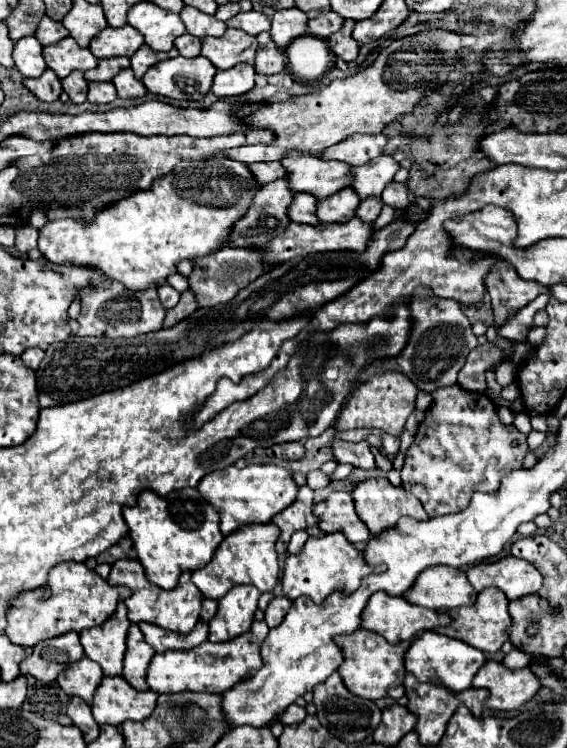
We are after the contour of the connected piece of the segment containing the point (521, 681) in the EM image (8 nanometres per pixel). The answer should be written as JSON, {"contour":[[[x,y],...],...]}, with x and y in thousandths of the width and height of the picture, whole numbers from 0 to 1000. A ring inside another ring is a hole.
{"contour":[[[862,882],[838,901],[834,917],[862,922],[862,933],[852,939],[855,947],[908,949],[929,941],[947,928],[947,922],[954,920],[954,909],[933,890],[898,896],[884,885]]]}

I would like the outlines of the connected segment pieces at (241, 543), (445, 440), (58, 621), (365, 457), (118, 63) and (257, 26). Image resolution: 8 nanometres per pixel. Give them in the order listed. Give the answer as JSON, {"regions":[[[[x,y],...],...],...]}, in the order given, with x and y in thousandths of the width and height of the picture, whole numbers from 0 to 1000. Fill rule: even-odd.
{"regions":[[[[481,698],[471,701],[436,701],[393,719],[379,735],[372,751],[340,765],[340,781],[358,791],[358,799],[386,802],[414,781],[446,781],[460,791],[478,791],[492,775],[492,746],[485,738],[485,725],[492,719],[492,706]]],[[[802,513],[774,519],[760,529],[764,540],[735,572],[732,591],[714,607],[707,650],[732,660],[750,684],[767,693],[824,679],[838,655],[873,658],[891,634],[922,623],[933,599],[929,583],[905,567],[887,567],[873,540],[855,527],[824,524]]],[[[111,751],[97,757],[86,767],[86,778],[79,786],[41,791],[19,805],[19,813],[12,818],[9,848],[23,861],[62,864],[72,856],[125,842],[143,845],[150,840],[175,837],[203,818],[206,805],[217,799],[206,783],[189,781],[189,775],[182,775],[168,762],[157,762],[146,751]],[[79,791],[86,791],[83,799]]],[[[591,591],[587,607],[598,620],[616,620],[644,628],[661,623],[661,610],[651,591]]],[[[203,75],[203,78],[189,78],[189,80],[175,80],[171,91],[160,91],[150,96],[153,107],[199,107],[199,102],[217,94],[228,91],[228,78],[220,75]]],[[[439,13],[439,16],[425,16],[425,19],[411,21],[407,27],[400,27],[400,37],[422,37],[422,40],[432,40],[436,45],[453,48],[453,45],[474,40],[478,29],[467,19]]]]}

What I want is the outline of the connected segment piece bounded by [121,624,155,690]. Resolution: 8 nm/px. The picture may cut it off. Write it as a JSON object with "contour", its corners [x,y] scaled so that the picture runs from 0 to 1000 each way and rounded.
{"contour":[[[235,834],[228,840],[228,850],[224,850],[224,874],[220,874],[213,904],[238,922],[259,922],[263,920],[256,912],[256,901],[259,901],[259,890],[263,890],[270,874],[273,874],[273,869],[256,858],[245,837]]]}

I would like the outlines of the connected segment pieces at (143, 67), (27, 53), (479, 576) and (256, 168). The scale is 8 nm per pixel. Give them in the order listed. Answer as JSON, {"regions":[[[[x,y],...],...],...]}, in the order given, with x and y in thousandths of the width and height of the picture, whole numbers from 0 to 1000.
{"regions":[[[[252,59],[235,75],[231,75],[231,94],[238,99],[238,104],[252,104],[252,99],[259,96],[259,91],[266,91],[270,86],[284,83],[284,80],[295,80],[295,78],[305,78],[312,75],[316,70],[305,64],[298,70],[273,70],[266,67],[259,59]]],[[[48,48],[48,51],[37,51],[34,56],[26,56],[26,67],[23,67],[26,91],[41,102],[51,102],[51,104],[72,102],[76,94],[83,91],[79,80],[72,75],[72,67],[76,67],[76,61],[58,48]]],[[[891,743],[877,751],[841,754],[824,762],[831,783],[848,791],[859,783],[873,783],[891,791],[898,802],[944,794],[958,783],[958,770],[929,749]]],[[[489,214],[489,217],[457,217],[457,219],[443,219],[439,222],[450,241],[457,246],[471,246],[471,243],[485,243],[489,238],[499,238],[506,230],[499,227],[499,219]]]]}

